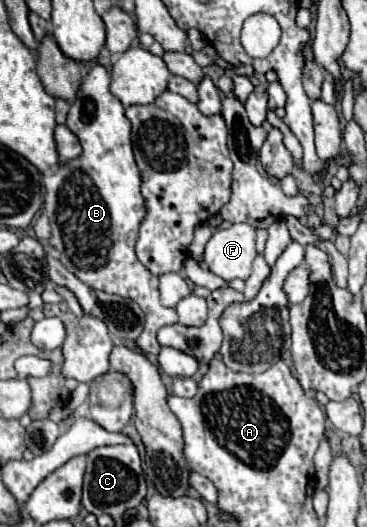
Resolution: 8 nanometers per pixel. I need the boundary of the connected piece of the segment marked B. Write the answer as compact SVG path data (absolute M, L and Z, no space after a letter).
M95 64L87 76L81 80L81 86L77 90L75 100L71 102L71 110L67 116L67 126L73 130L73 134L79 138L83 152L81 156L61 164L55 174L45 176L45 214L51 222L51 238L49 244L61 252L61 264L71 270L81 282L95 290L103 290L109 294L117 294L123 298L129 298L137 302L143 312L147 314L145 322L145 332L143 336L137 338L137 344L141 346L143 352L159 354L161 346L157 342L157 330L167 324L177 322L177 312L173 308L167 308L159 300L159 280L153 276L135 256L135 240L137 240L137 230L141 220L145 218L145 202L139 192L141 186L141 174L133 158L133 148L131 148L131 126L129 118L125 118L125 108L123 104L111 94L109 90L109 70L101 64Z

